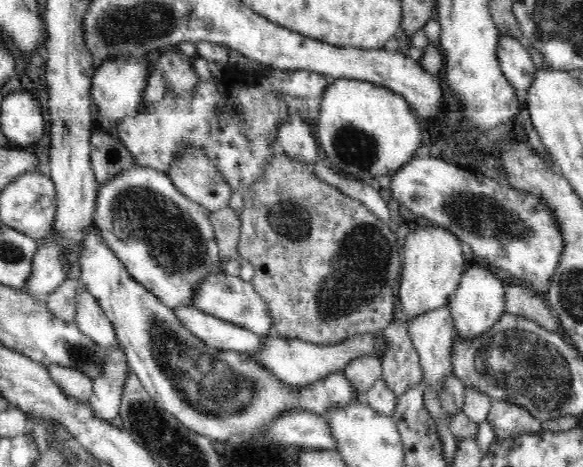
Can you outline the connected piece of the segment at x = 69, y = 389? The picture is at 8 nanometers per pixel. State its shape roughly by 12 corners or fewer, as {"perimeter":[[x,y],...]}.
{"perimeter":[[51,364],[51,379],[67,396],[85,402],[94,381],[83,371]]}

